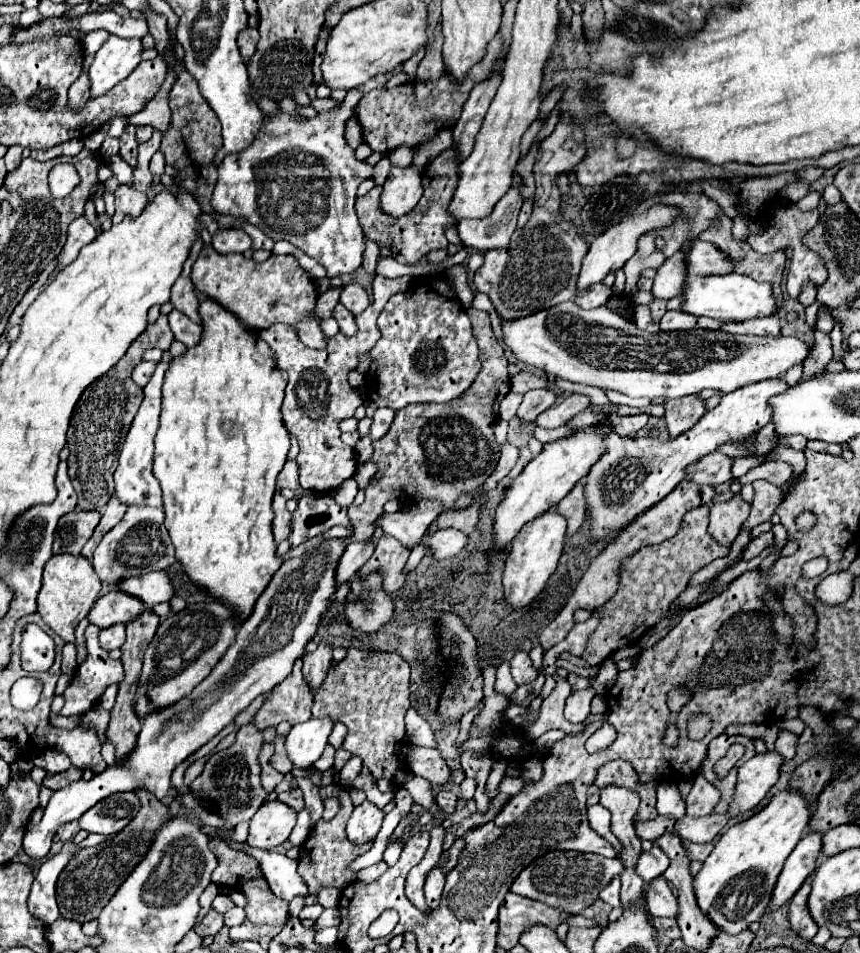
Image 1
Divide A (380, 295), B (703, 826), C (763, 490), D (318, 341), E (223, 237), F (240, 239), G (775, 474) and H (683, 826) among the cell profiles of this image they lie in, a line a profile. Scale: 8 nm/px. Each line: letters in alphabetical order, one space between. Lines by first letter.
A
B H
C
D
E F
G

